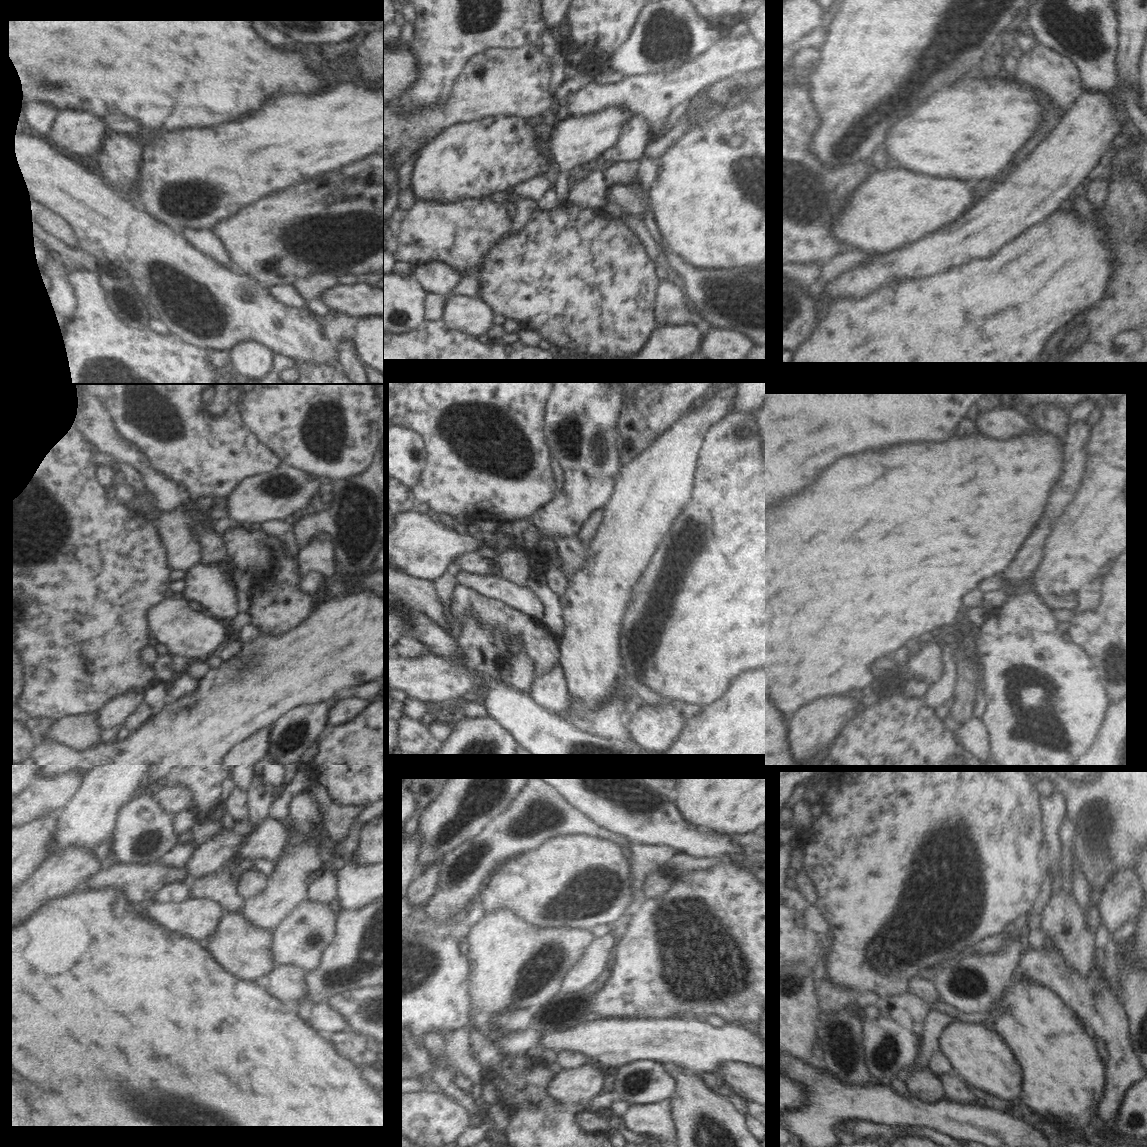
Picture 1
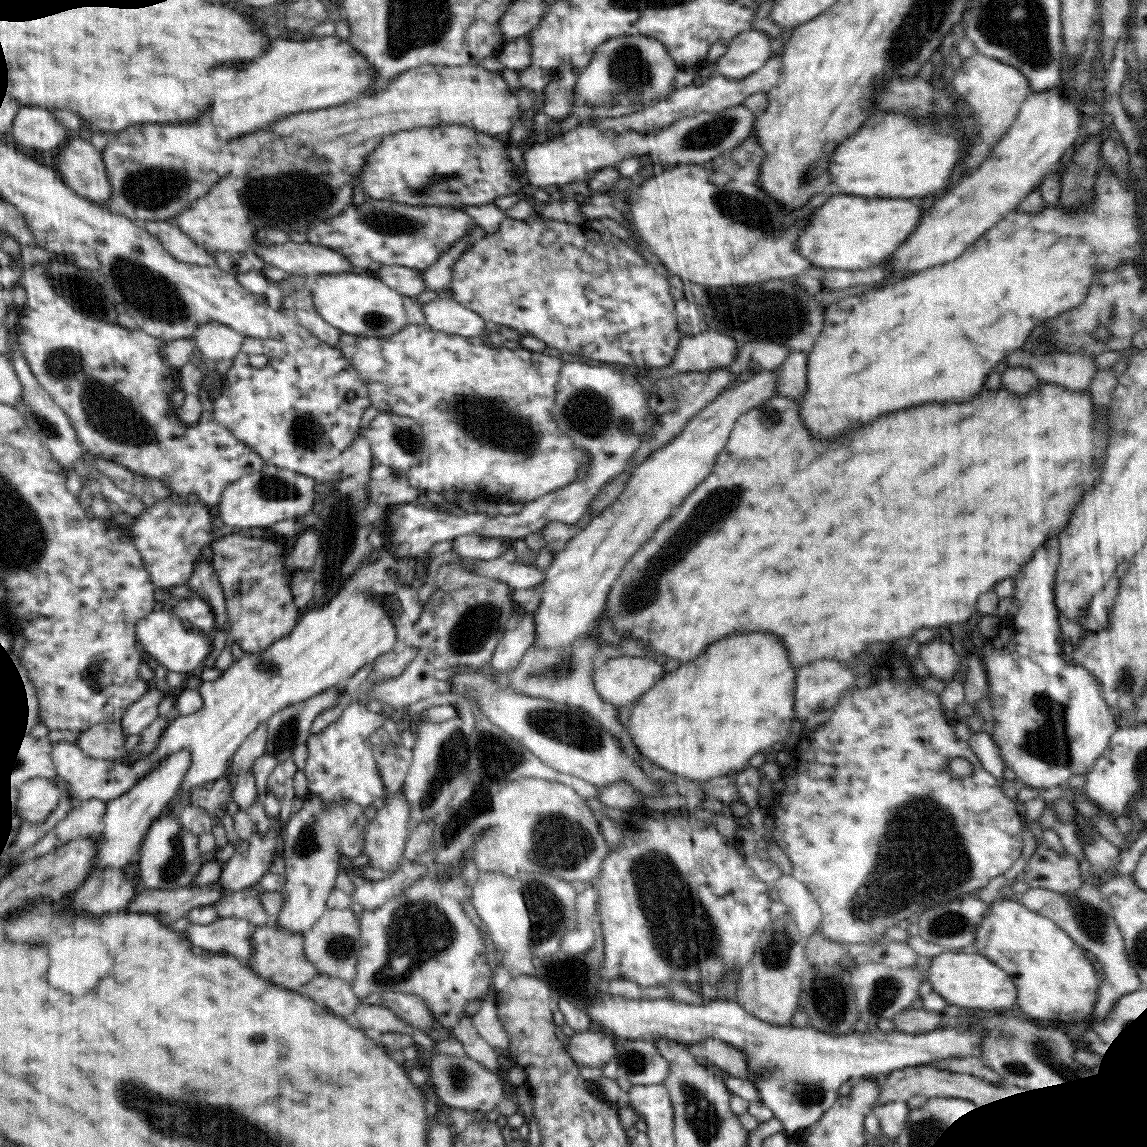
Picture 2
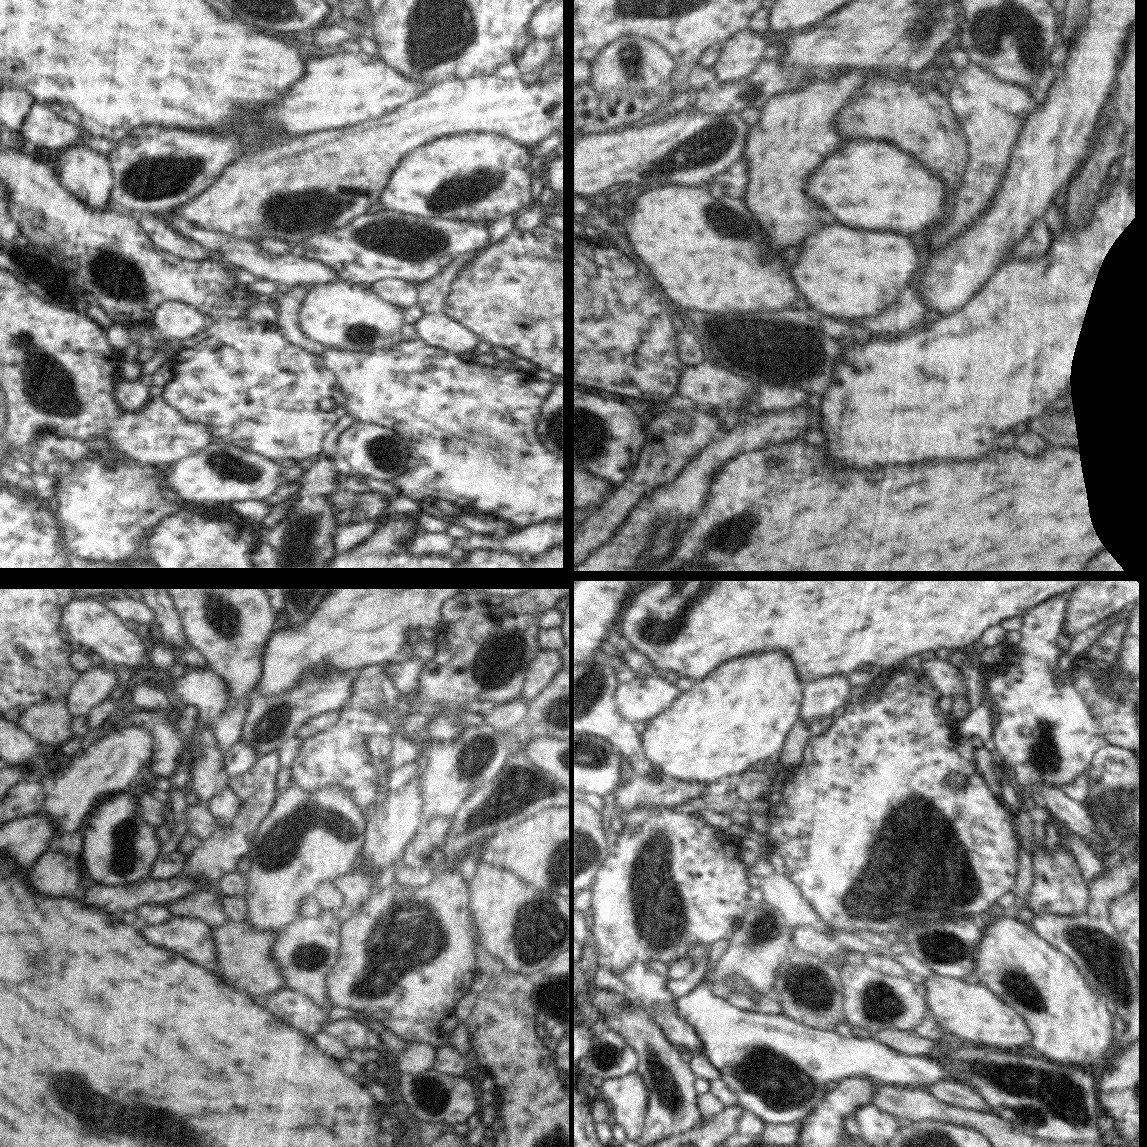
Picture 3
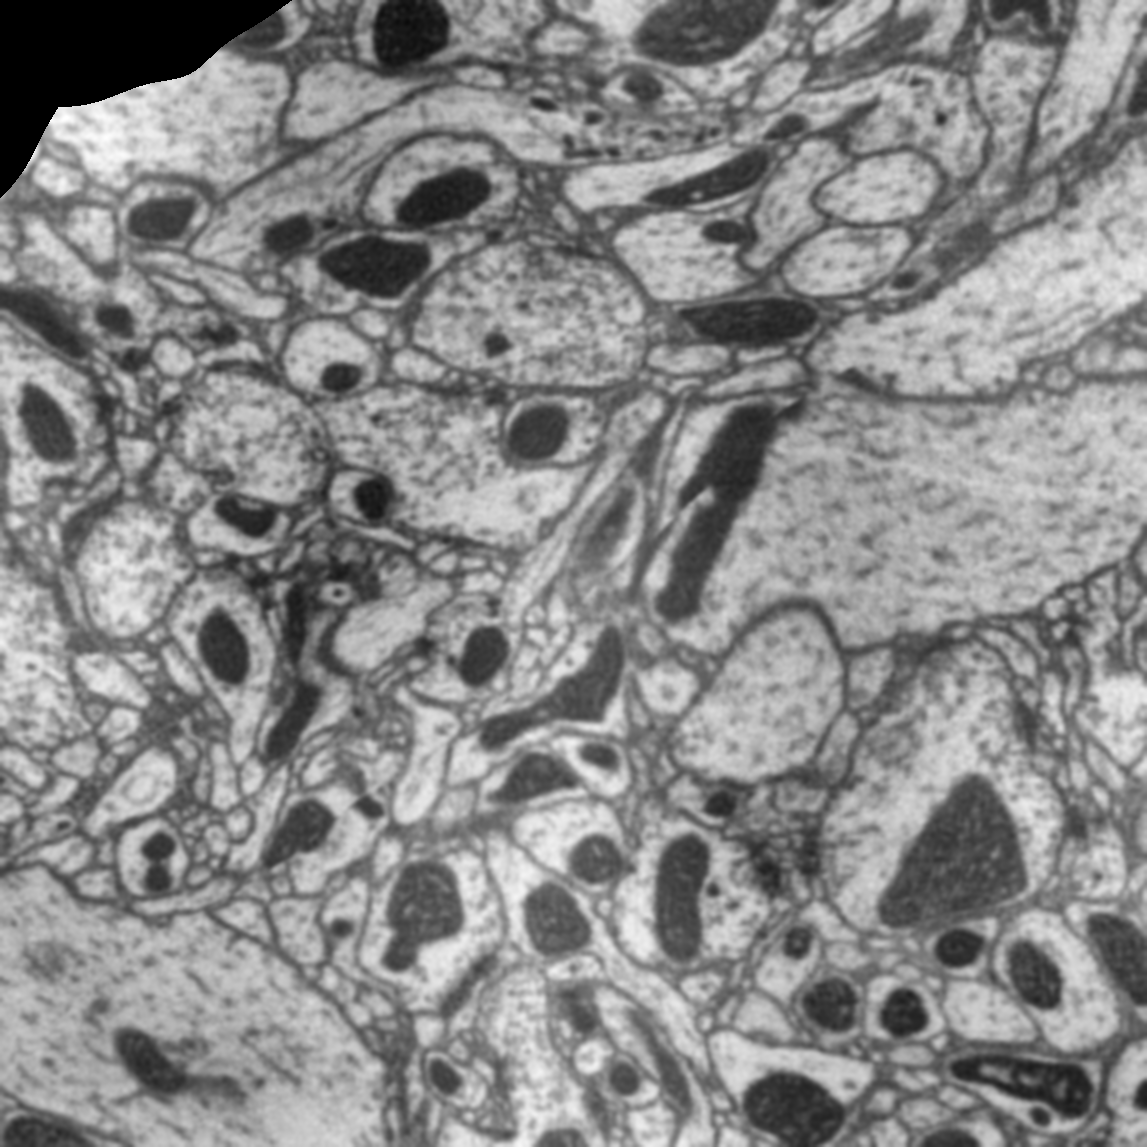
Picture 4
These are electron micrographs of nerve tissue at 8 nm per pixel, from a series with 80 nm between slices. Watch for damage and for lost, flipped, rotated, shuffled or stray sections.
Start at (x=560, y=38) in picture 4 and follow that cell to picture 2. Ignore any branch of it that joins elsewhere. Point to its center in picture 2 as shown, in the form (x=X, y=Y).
(x=523, y=16)

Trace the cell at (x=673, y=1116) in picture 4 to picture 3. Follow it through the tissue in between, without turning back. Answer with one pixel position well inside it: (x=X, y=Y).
(x=628, y=1098)

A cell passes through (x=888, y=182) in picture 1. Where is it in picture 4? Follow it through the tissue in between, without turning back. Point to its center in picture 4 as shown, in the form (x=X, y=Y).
(x=837, y=262)

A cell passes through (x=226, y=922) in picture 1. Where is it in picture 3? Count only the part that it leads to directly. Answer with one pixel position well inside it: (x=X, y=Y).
(x=245, y=963)

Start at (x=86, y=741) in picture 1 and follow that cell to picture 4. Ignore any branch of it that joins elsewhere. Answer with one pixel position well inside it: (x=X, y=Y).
(x=78, y=759)

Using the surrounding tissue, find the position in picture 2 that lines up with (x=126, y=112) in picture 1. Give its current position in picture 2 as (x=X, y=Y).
(x=83, y=107)

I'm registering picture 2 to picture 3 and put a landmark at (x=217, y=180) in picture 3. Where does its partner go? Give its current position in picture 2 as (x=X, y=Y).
(x=217, y=189)

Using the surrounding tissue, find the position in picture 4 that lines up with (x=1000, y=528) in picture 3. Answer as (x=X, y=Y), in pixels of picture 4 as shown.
(x=1042, y=488)

